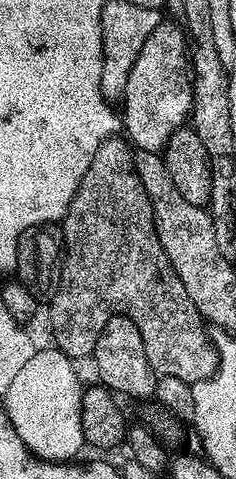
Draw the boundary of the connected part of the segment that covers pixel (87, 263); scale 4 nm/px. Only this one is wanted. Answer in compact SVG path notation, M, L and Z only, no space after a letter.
M123 138L106 140L98 153L94 153L94 161L90 161L90 169L86 169L86 177L82 177L78 193L74 193L74 201L64 215L64 277L50 300L52 335L56 338L53 340L69 359L87 360L109 319L113 315L124 315L138 325L142 345L146 345L146 357L157 376L169 375L194 384L199 379L208 379L216 371L216 350L209 334L204 333L205 324L200 314L186 289L182 289L182 281L178 281L158 241L154 207L149 192L138 181L132 167L132 156L129 144Z

